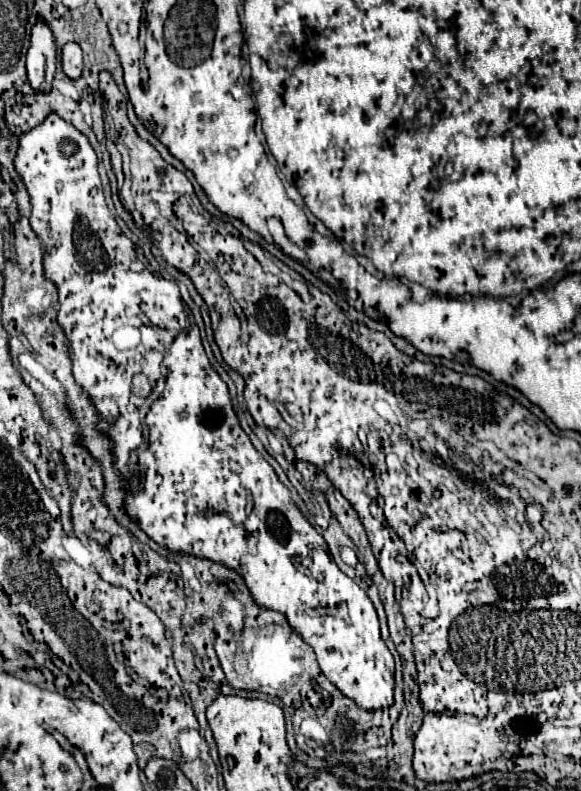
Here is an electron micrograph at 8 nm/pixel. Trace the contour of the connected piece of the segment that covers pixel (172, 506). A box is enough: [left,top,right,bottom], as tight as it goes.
[16,113,394,709]

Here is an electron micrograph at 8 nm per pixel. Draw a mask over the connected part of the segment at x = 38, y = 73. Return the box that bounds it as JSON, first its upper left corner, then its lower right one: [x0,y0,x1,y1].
[26,21,56,93]

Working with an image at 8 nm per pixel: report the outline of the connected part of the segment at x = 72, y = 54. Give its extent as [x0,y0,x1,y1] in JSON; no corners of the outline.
[62,43,82,79]

